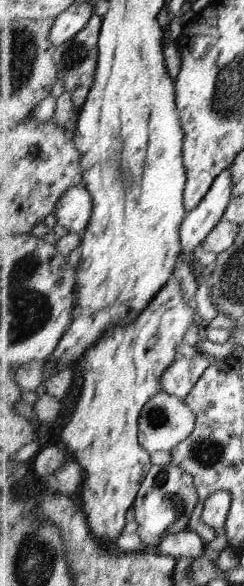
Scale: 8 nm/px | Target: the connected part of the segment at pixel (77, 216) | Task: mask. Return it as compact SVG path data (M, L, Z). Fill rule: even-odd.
M85 183L77 185L59 201L57 209L59 225L69 232L76 232L83 236L92 221L94 208L93 195L88 191Z

